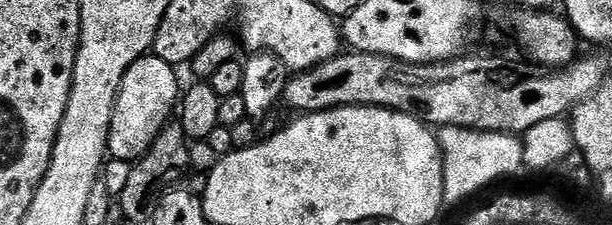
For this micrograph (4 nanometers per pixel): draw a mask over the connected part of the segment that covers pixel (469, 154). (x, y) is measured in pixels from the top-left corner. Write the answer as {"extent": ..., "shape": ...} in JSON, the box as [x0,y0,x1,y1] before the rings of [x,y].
{"extent":[436,127,525,204],"shape":[[[443,127],[436,132],[436,136],[441,144],[443,193],[446,204],[461,203],[468,195],[483,190],[488,183],[522,170],[525,158],[521,148],[522,140],[518,136],[494,131],[476,131],[466,127]]]}

